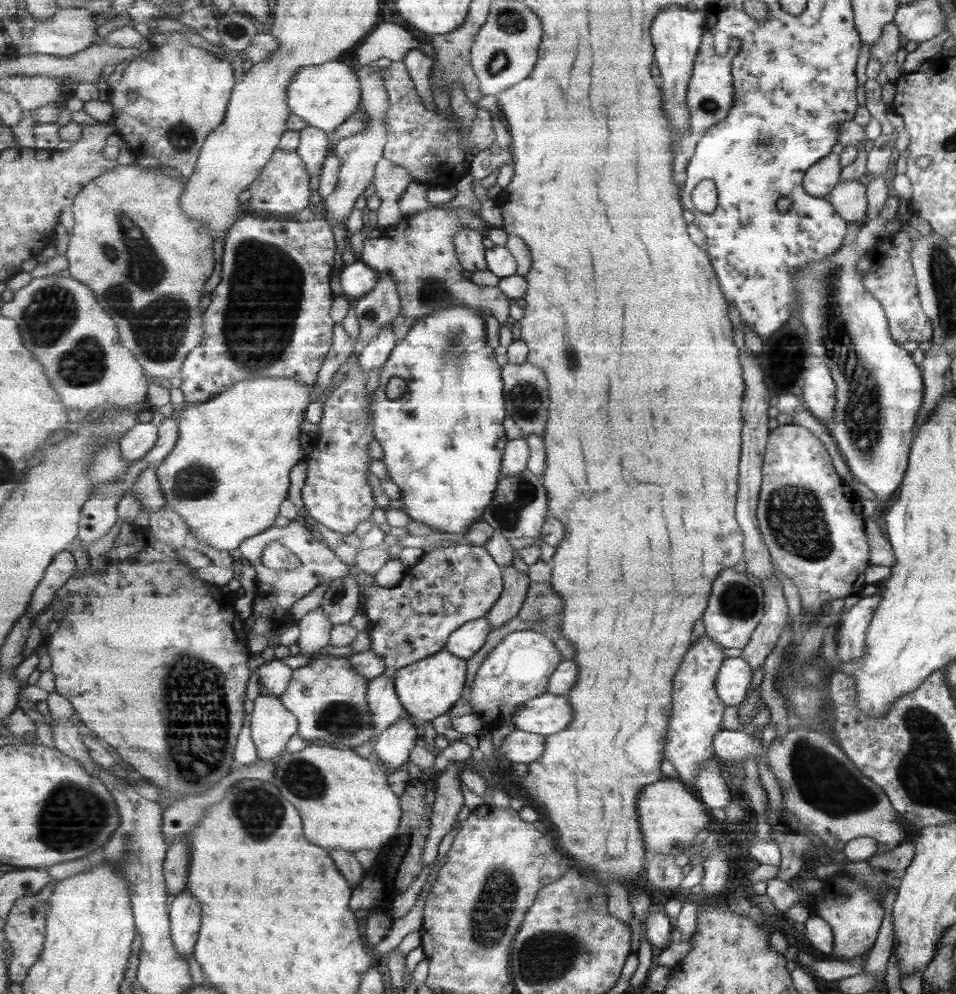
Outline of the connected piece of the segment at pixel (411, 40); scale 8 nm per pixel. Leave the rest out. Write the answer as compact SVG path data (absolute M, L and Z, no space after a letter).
M382 22L358 47L357 58L362 65L368 65L380 58L405 62L408 53L420 45L421 42L416 40L416 36L404 26L394 22Z

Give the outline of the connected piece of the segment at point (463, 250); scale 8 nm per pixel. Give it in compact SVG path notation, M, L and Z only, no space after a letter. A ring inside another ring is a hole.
M464 228L457 236L458 256L466 270L471 273L489 270L485 237L485 233L474 228Z

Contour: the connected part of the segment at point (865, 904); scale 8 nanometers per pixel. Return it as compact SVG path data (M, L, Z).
M844 871L836 872L825 884L823 891L810 902L809 909L830 925L834 936L832 954L837 958L850 959L870 951L884 919L882 900L868 893L852 874Z

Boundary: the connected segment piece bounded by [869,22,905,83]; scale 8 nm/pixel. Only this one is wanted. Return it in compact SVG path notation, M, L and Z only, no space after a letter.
M893 22L884 25L880 36L876 43L872 43L869 50L871 56L880 62L881 68L886 72L888 82L894 83L901 76L897 66L896 54L904 46L905 41Z

